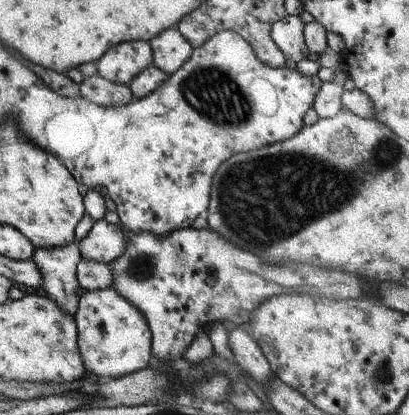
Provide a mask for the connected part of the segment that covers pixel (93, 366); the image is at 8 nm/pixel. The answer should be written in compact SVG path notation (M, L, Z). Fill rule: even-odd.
M113 288L81 294L73 319L77 350L85 366L84 372L89 372L98 379L119 379L125 374L145 369L151 363L151 332L147 328L145 316L139 312L139 308L129 304L129 300L121 298L121 294Z

